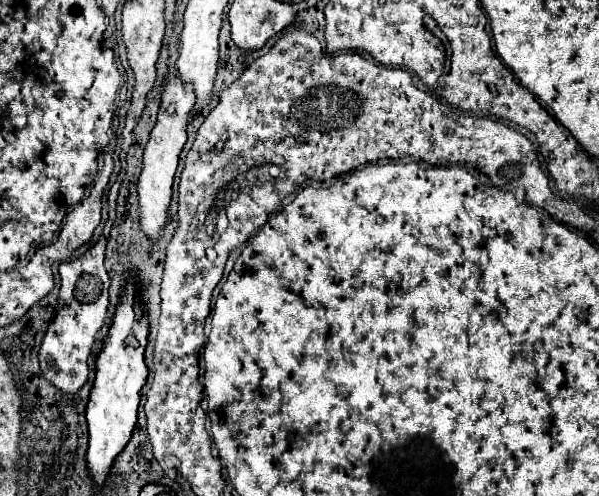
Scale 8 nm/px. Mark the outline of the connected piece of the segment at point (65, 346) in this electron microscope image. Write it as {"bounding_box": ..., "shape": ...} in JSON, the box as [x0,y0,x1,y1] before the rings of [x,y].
{"bounding_box":[40,249,110,393],"shape":[[[94,249],[90,253],[84,253],[80,255],[78,259],[74,261],[66,261],[60,265],[60,279],[62,279],[62,285],[60,285],[60,295],[58,295],[58,305],[56,305],[56,317],[54,321],[50,323],[50,329],[48,333],[44,335],[44,341],[42,341],[42,347],[40,347],[40,369],[44,373],[44,377],[56,387],[60,389],[62,393],[78,393],[80,387],[88,381],[88,357],[90,357],[90,351],[94,347],[94,341],[96,341],[96,333],[102,329],[104,325],[104,319],[108,315],[108,287],[110,287],[110,277],[104,269],[104,257],[100,255],[92,255]]]}

